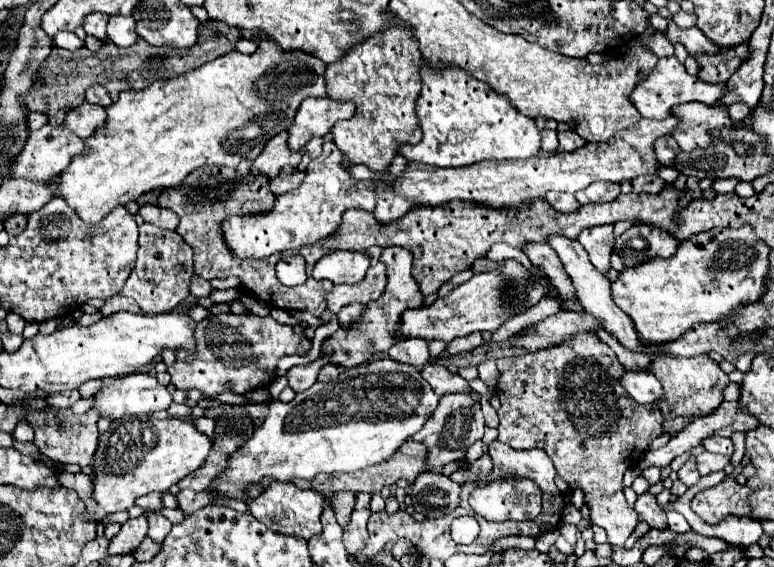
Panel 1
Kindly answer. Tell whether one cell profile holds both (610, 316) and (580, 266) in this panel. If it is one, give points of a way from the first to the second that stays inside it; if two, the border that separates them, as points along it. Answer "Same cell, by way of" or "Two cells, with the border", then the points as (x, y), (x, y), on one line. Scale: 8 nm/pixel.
Same cell, by way of (599, 291)

